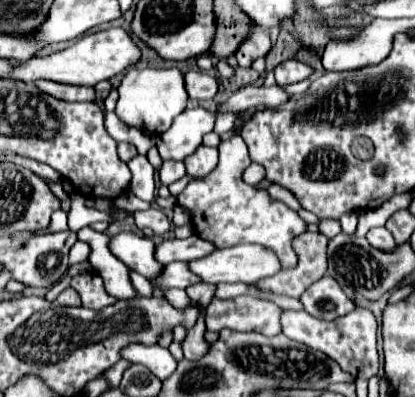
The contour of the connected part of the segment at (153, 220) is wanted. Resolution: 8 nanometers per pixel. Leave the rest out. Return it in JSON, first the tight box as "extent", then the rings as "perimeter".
{"extent":[135,208,171,234],"perimeter":[[[149,208],[145,212],[135,212],[135,224],[137,224],[139,230],[151,228],[155,234],[163,234],[171,226],[167,216],[159,208]]]}

